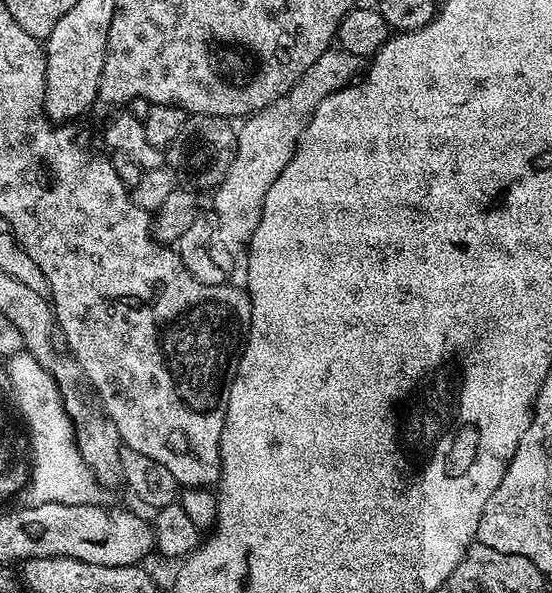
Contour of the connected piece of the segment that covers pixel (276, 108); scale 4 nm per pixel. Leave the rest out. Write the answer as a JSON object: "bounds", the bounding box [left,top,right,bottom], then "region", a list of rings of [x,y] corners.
{"bounds":[210,48,365,287],"region":[[[330,48],[326,52],[322,52],[322,56],[318,56],[318,60],[314,60],[314,64],[310,64],[310,68],[306,68],[306,72],[302,72],[300,79],[282,97],[274,100],[274,104],[248,115],[239,123],[236,132],[236,151],[234,160],[230,164],[230,172],[226,172],[226,176],[211,195],[213,198],[212,206],[210,206],[211,213],[218,216],[218,232],[222,232],[222,245],[232,257],[232,271],[228,277],[231,285],[247,287],[248,245],[254,236],[254,228],[258,228],[258,220],[262,220],[262,204],[266,204],[266,192],[270,192],[274,180],[278,180],[282,168],[286,168],[286,164],[290,164],[296,151],[296,143],[300,141],[304,127],[309,125],[312,112],[318,108],[318,104],[322,104],[322,100],[326,100],[326,96],[357,81],[365,66],[365,59],[353,56],[351,52],[339,48]]]}

